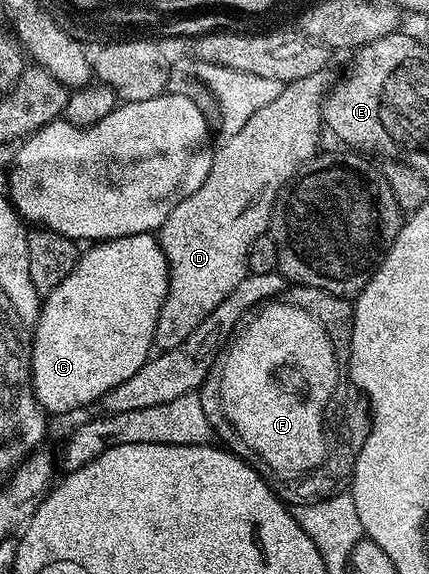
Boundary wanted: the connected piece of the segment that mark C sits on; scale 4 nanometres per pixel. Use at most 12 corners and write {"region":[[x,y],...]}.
{"region":[[109,238],[42,298],[30,382],[47,415],[151,357],[170,269]]}

